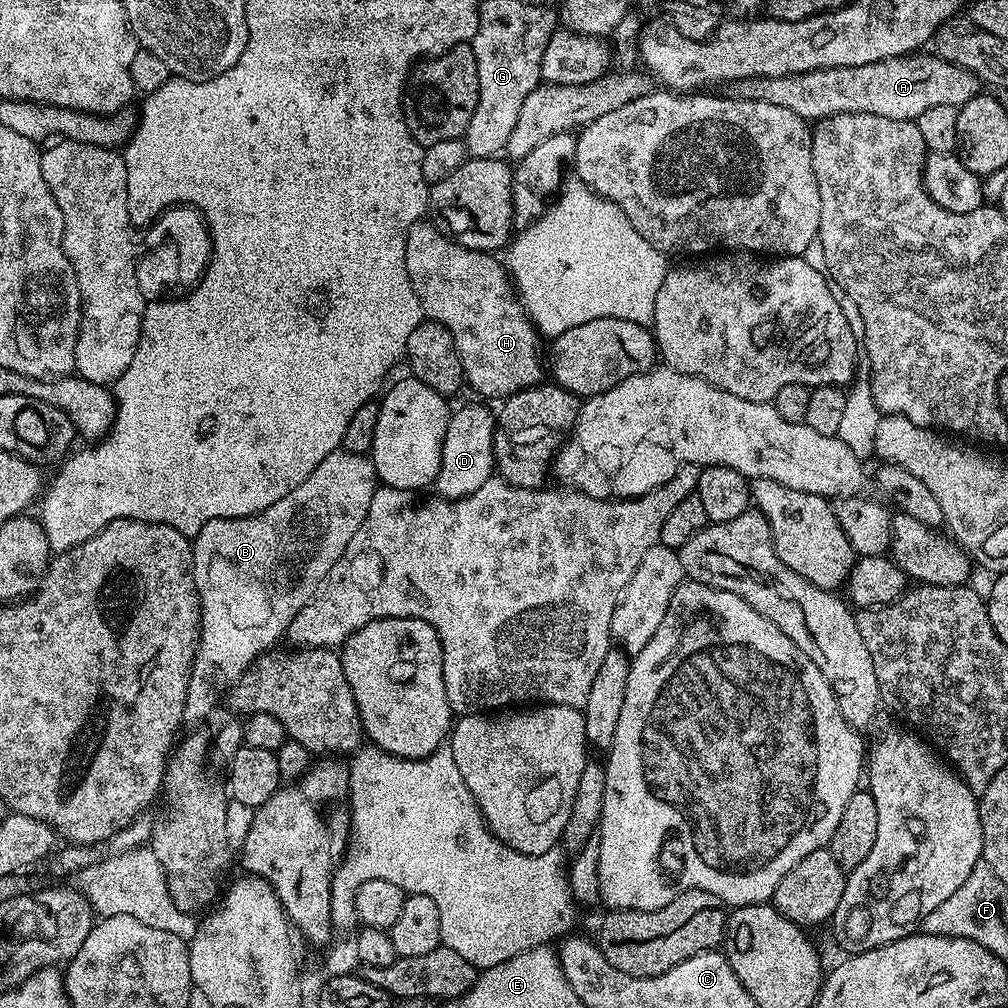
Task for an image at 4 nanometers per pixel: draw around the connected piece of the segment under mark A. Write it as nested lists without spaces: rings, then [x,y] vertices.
[[[924,54],[895,56],[882,62],[870,62],[866,66],[842,66],[741,80],[735,85],[734,92],[737,97],[746,100],[786,106],[786,110],[794,110],[794,114],[809,122],[818,122],[826,116],[837,116],[843,112],[865,112],[878,114],[882,118],[916,121],[918,114],[922,114],[922,110],[930,110],[930,106],[959,108],[970,102],[970,98],[981,95],[982,82],[972,72],[935,54],[920,55]]]

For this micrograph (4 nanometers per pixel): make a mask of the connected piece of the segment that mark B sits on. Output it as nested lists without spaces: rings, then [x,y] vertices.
[[[337,450],[331,452],[326,458],[322,458],[322,462],[318,462],[318,466],[314,466],[310,478],[306,478],[306,482],[302,482],[302,486],[294,486],[294,490],[290,490],[290,494],[286,494],[286,498],[278,498],[278,502],[274,502],[274,506],[266,506],[266,510],[253,516],[243,516],[233,520],[214,518],[214,522],[206,522],[206,526],[202,526],[202,530],[198,530],[198,534],[192,540],[192,573],[196,583],[196,592],[200,595],[200,643],[196,645],[196,657],[192,663],[192,673],[186,686],[185,725],[203,725],[200,723],[216,708],[216,695],[219,694],[220,688],[222,692],[235,684],[257,658],[279,645],[276,643],[282,640],[282,637],[287,633],[290,622],[294,622],[296,615],[310,603],[316,591],[319,590],[320,583],[326,578],[326,574],[330,574],[334,562],[338,562],[338,558],[342,558],[346,546],[350,546],[350,538],[354,538],[354,534],[358,534],[358,526],[362,526],[362,522],[366,522],[366,510],[370,510],[370,502],[374,498],[377,487],[376,471],[367,455],[359,456],[353,452]]]

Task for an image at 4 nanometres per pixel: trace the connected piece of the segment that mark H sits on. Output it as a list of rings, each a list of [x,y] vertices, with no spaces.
[[[430,222],[410,226],[406,238],[406,270],[418,294],[418,302],[425,317],[435,324],[441,324],[454,340],[458,358],[464,367],[467,387],[472,387],[480,396],[507,398],[523,388],[532,388],[541,383],[546,376],[546,364],[540,361],[542,337],[521,306],[507,267],[501,261],[499,264],[496,258],[493,253],[475,252],[455,244]]]

